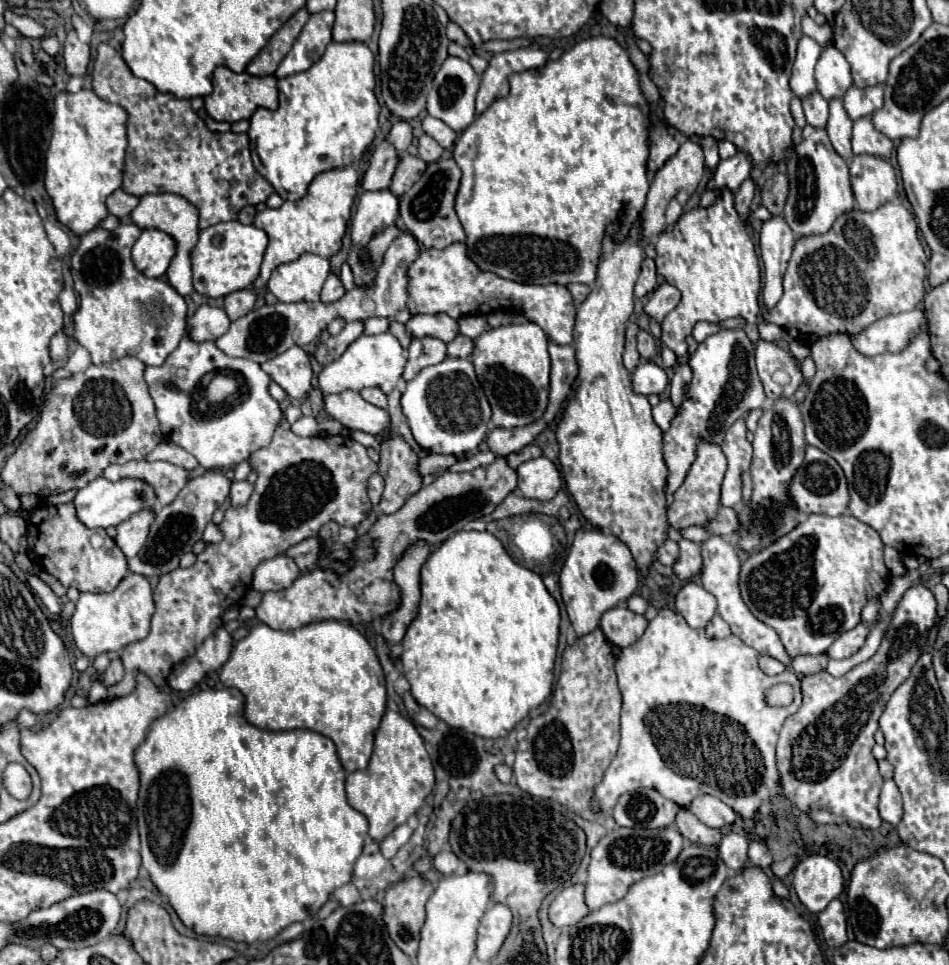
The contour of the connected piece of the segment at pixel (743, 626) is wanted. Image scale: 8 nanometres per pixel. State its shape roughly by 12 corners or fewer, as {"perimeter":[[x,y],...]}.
{"perimeter":[[703,541],[703,587],[731,633],[759,657],[791,663],[775,629],[739,593],[731,541]]}

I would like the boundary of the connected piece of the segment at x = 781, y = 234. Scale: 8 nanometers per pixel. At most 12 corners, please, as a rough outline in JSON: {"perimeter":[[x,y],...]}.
{"perimeter":[[781,215],[763,221],[763,305],[783,295],[795,235]]}

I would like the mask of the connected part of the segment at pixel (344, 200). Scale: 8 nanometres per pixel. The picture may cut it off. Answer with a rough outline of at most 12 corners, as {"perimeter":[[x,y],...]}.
{"perimeter":[[329,169],[255,215],[269,237],[253,287],[301,253],[341,249],[360,174]]}

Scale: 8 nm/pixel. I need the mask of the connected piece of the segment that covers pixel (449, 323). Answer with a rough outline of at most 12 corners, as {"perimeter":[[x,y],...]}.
{"perimeter":[[415,315],[405,323],[411,339],[433,337],[449,343],[457,321],[439,315]]}

